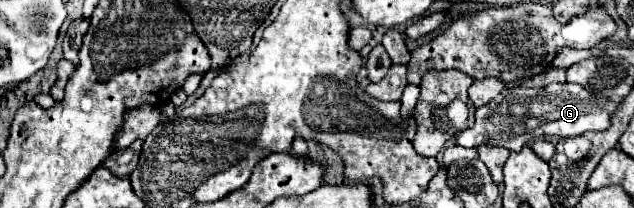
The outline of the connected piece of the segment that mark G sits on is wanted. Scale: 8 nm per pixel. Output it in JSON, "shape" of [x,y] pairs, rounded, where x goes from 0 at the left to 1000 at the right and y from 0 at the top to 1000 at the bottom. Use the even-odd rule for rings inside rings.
{"shape":[[[868,404],[861,423],[814,413],[814,423],[801,423],[801,433],[789,442],[773,500],[754,519],[748,606],[735,615],[732,635],[726,635],[726,654],[719,663],[719,692],[732,702],[732,712],[773,692],[773,702],[795,702],[801,721],[817,721],[826,692],[839,692],[842,673],[858,663],[858,654],[899,663],[899,654],[921,644],[927,625],[940,625],[943,635],[943,625],[956,625],[962,606],[962,548],[972,529],[972,510],[975,510],[975,490],[956,481],[956,471],[946,471],[946,490],[943,490],[931,442],[924,442],[912,404]]]}

